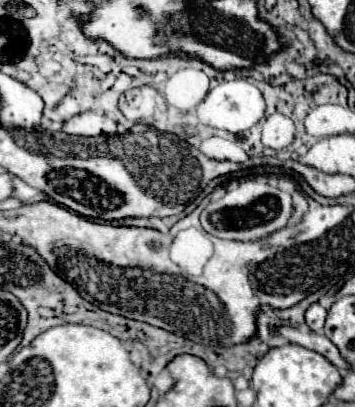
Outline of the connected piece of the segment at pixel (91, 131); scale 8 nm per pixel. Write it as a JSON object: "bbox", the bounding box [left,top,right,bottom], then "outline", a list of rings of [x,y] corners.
{"bbox":[63,113,117,137],"outline":[[[81,113],[71,117],[65,125],[63,131],[69,135],[85,135],[85,137],[95,137],[95,135],[115,135],[117,125],[105,115],[97,113]]]}

